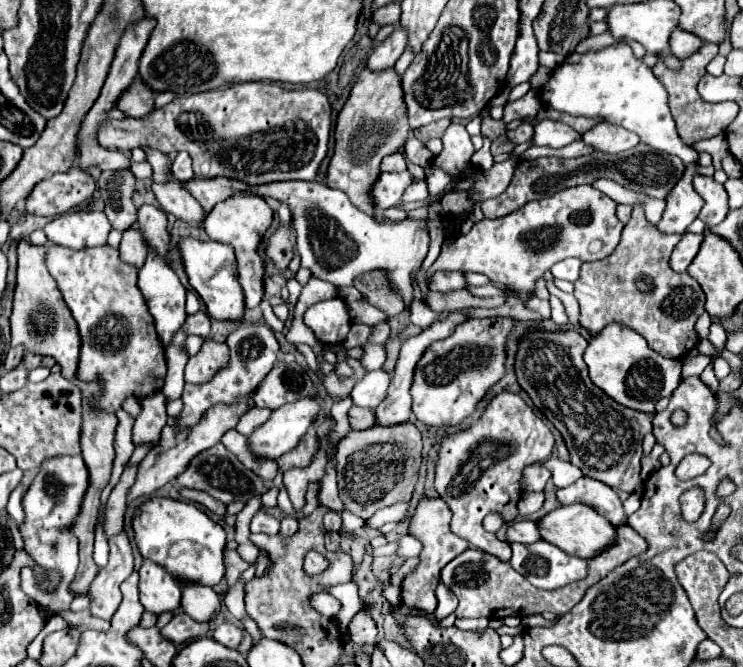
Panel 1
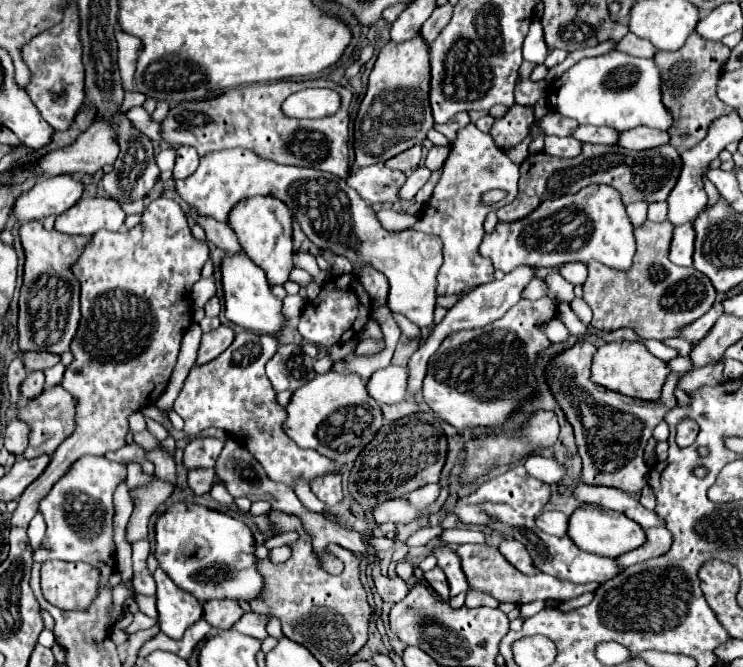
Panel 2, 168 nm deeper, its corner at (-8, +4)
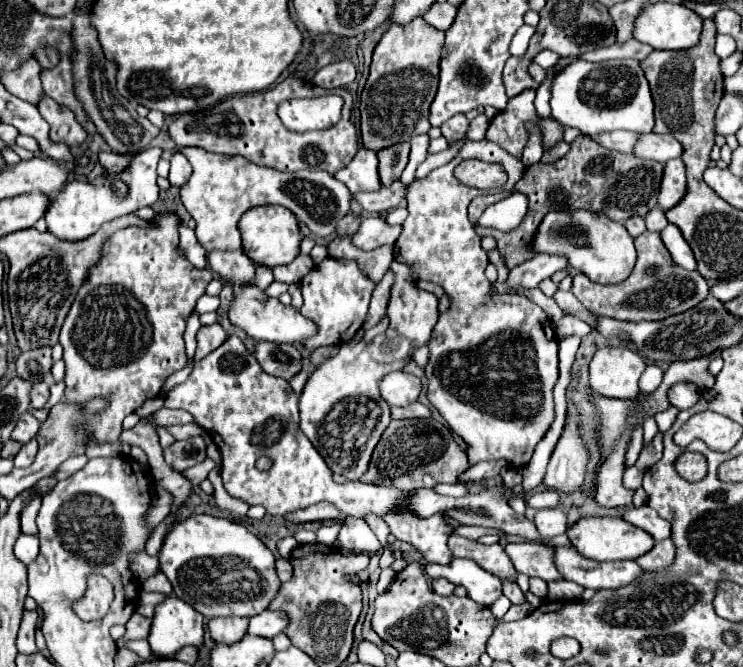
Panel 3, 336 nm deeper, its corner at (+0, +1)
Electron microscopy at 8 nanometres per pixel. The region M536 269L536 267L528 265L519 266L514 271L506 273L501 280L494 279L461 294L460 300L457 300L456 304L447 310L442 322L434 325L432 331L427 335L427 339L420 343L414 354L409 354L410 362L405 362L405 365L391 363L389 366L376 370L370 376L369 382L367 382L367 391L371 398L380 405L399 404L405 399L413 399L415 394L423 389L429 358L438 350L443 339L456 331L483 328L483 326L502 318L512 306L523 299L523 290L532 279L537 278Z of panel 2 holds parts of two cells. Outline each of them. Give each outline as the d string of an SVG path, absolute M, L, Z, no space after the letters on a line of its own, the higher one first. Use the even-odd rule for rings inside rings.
M528 265L519 266L514 271L506 273L501 280L494 279L487 284L482 284L461 294L460 300L457 300L456 304L447 310L448 312L442 322L434 325L432 331L427 335L427 339L420 343L414 354L409 354L410 362L405 362L409 372L407 399L413 399L415 394L423 389L423 380L427 374L429 358L438 350L443 339L456 331L483 328L483 326L502 318L512 306L523 299L523 290L532 279L537 278L536 269L536 267Z
M400 363L376 370L367 382L367 391L380 405L399 404L407 399L409 372Z

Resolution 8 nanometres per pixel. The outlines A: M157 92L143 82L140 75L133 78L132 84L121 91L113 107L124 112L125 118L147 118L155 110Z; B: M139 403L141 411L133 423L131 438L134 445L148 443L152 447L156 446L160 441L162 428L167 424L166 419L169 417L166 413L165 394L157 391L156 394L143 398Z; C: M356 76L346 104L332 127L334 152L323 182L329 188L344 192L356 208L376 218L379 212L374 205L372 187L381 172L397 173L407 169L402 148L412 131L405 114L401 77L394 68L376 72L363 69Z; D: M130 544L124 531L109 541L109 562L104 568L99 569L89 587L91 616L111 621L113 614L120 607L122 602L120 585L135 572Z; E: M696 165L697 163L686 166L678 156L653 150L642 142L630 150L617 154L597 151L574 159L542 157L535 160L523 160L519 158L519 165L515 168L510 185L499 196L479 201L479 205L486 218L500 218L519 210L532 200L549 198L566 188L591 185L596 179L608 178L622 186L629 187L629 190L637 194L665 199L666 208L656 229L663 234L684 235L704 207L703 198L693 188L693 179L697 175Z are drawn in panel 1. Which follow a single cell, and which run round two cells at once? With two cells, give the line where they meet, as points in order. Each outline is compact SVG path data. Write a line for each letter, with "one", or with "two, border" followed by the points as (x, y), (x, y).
A: one
B: one
C: two, border (401, 150), (386, 155), (380, 161), (379, 169), (381, 171)
D: one
E: two, border (687, 166), (676, 183), (665, 199)

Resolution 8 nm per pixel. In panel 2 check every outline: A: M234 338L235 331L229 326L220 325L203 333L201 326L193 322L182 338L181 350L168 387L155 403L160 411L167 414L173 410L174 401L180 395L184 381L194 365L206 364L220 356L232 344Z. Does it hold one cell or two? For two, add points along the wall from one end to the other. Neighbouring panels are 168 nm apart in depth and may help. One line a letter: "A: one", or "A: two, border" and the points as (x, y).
A: two, border (203, 333), (196, 352), (195, 364)

